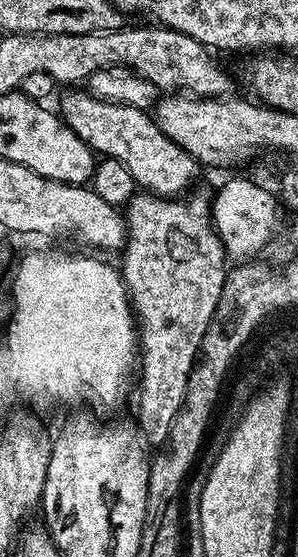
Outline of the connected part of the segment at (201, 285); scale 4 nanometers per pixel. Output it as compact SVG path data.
M137 193L125 209L127 242L119 270L137 320L141 371L137 429L149 445L166 444L227 274L227 256L214 227L212 196L194 193L184 199Z

